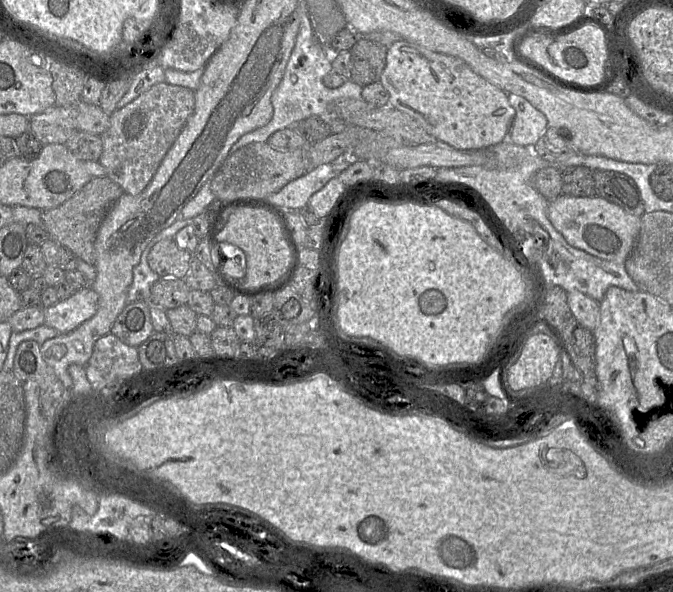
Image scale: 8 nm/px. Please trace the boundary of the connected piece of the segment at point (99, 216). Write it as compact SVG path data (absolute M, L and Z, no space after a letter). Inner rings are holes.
M108 176L92 178L80 191L60 206L43 210L41 213L42 226L51 239L70 250L77 258L95 265L95 238L101 222L111 206L124 193L123 189Z

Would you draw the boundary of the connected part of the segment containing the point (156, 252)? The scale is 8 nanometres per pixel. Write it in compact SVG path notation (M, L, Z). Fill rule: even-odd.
M166 239L153 246L148 255L148 264L160 278L184 279L191 258L192 253L180 249L174 239Z

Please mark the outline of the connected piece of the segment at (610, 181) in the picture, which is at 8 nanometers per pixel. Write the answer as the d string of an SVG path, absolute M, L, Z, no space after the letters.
M594 170L595 196L604 198L635 216L642 216L644 203L635 181L612 170Z

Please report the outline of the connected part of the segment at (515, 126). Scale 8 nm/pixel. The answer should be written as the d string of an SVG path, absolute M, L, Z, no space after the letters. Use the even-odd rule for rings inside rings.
M508 94L508 101L515 109L508 140L518 146L533 147L548 128L546 116L519 95Z

